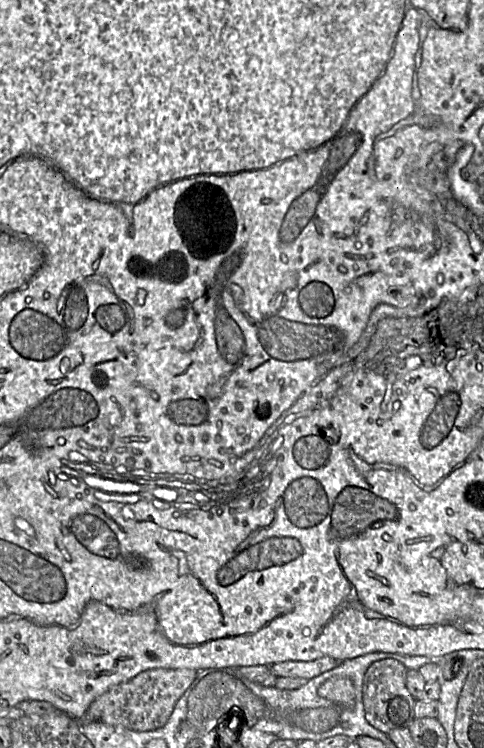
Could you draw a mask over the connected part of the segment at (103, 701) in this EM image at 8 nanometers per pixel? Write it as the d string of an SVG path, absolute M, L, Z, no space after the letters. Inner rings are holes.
M149 669L130 680L111 687L97 697L87 709L94 721L122 726L134 731L150 731L163 727L169 720L177 701L195 680L194 669Z

